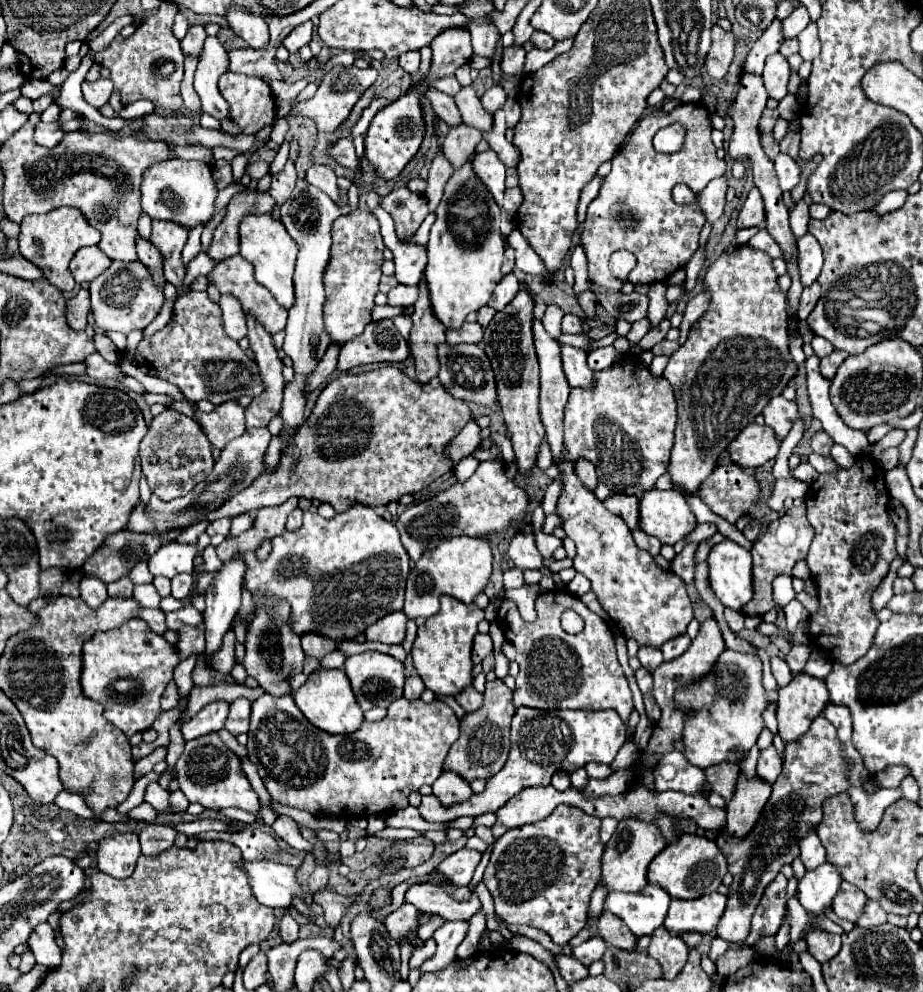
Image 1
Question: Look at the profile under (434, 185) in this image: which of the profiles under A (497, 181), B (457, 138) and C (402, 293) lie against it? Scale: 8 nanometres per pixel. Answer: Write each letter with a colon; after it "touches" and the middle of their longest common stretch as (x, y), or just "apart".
A: apart
B: touches (446, 158)
C: apart

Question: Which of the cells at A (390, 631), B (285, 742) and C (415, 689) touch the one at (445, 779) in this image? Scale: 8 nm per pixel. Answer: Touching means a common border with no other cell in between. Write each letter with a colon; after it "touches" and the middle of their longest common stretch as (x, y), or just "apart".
A: apart
B: touches (437, 777)
C: apart

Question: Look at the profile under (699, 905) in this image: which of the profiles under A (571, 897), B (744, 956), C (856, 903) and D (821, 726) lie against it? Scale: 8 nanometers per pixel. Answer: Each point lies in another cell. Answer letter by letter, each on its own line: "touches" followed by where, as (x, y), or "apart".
A: apart
B: apart
C: apart
D: touches (722, 913)

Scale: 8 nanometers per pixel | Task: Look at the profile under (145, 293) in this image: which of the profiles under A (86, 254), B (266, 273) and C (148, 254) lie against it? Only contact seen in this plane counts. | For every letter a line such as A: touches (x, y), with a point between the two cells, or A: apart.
A: touches (101, 272)
B: apart
C: touches (150, 274)

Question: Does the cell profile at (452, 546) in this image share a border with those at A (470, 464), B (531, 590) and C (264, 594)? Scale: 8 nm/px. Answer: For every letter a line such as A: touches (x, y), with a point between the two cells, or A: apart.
A: apart
B: apart
C: touches (404, 590)

